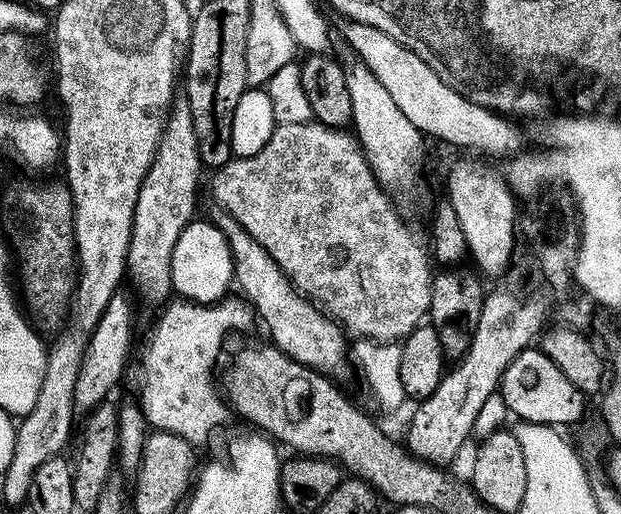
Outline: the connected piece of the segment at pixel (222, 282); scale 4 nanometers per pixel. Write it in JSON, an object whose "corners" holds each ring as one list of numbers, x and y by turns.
{"corners":[[197,220,190,221,174,243,170,259,170,282,177,295,210,305,226,294,224,292,230,280,233,281,234,260,227,239,218,226,213,221]]}

